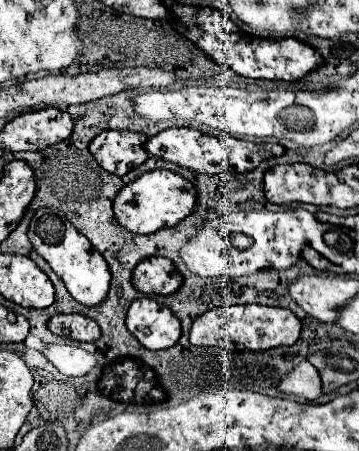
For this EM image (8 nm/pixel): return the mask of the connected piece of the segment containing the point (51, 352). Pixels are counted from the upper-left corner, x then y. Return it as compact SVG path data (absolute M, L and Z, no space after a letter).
M29 335L25 339L25 345L41 351L45 355L45 359L49 363L53 363L57 367L57 371L67 377L87 375L95 367L95 357L73 343L45 343L45 341Z

